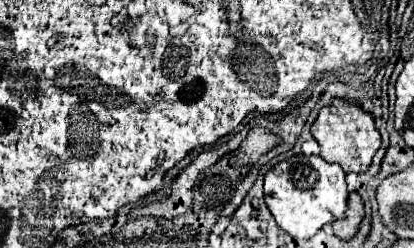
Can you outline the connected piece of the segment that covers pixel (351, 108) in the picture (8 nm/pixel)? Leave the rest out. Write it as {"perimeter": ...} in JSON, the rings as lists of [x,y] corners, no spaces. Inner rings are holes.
{"perimeter":[[[335,97],[331,105],[327,105],[319,111],[317,119],[311,125],[311,135],[321,147],[319,155],[329,163],[339,163],[345,173],[367,171],[375,151],[381,145],[381,135],[375,129],[373,115],[363,111],[361,105],[357,105],[353,101],[339,99],[339,97]]]}

